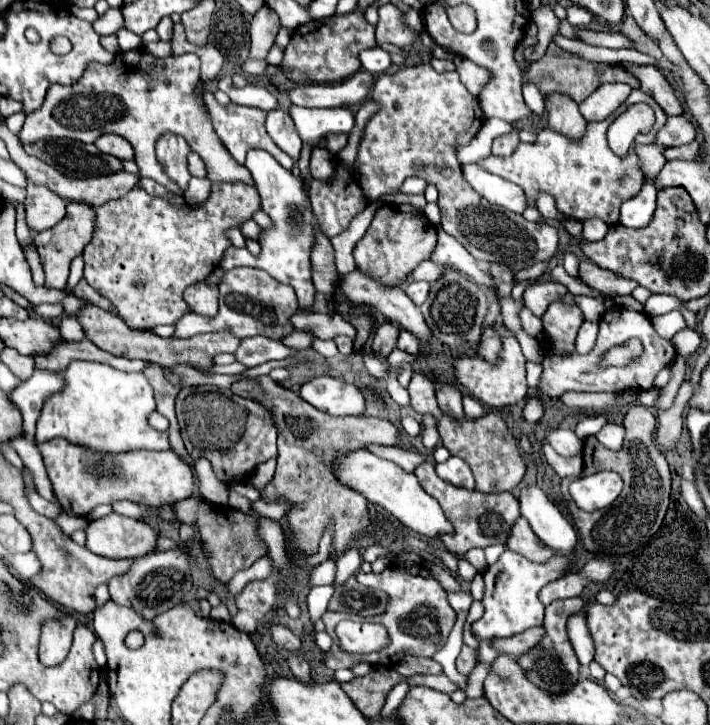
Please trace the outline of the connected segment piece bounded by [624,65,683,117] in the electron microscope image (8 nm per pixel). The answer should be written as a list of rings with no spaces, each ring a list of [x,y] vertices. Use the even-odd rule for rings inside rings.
[[[624,65],[628,73],[632,73],[640,81],[640,91],[650,95],[668,117],[680,115],[683,109],[680,109],[680,101],[674,95],[674,89],[670,83],[662,77],[662,73],[652,67],[652,65]]]

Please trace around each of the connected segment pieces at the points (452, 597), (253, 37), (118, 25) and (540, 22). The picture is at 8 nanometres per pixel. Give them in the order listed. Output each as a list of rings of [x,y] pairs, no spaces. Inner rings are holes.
[[[460,591],[460,593],[448,593],[448,601],[454,607],[456,613],[460,611],[468,611],[472,605],[472,597],[468,591]]]
[[[262,7],[258,13],[254,13],[250,21],[250,59],[265,59],[274,45],[276,33],[280,29],[276,11],[270,7]]]
[[[108,9],[104,15],[100,15],[94,23],[92,23],[92,27],[100,33],[100,35],[112,35],[112,33],[116,33],[118,29],[122,29],[122,13],[120,13],[120,9]]]
[[[538,7],[536,11],[532,11],[530,19],[538,25],[538,45],[536,47],[542,47],[542,49],[548,49],[552,37],[558,33],[558,19],[552,11],[552,7]]]

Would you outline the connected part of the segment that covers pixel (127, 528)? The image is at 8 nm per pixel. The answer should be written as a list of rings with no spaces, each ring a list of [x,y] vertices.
[[[118,513],[94,519],[84,529],[86,549],[110,559],[144,557],[154,551],[156,531],[140,519],[130,519]]]

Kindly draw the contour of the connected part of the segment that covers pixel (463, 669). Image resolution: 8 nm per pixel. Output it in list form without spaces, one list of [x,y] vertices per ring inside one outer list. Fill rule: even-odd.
[[[464,645],[462,651],[460,651],[460,655],[458,655],[458,659],[456,659],[458,671],[462,675],[470,675],[470,671],[472,671],[474,665],[476,665],[476,655],[474,655],[474,651],[468,645]]]

